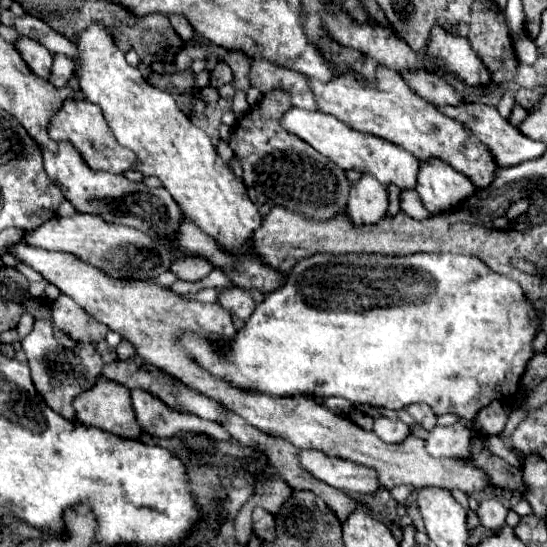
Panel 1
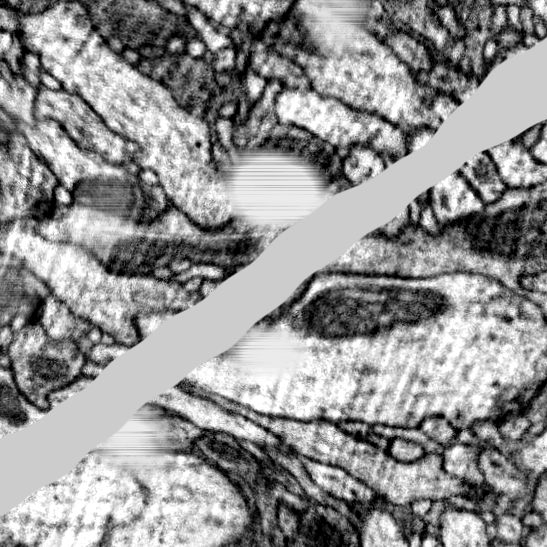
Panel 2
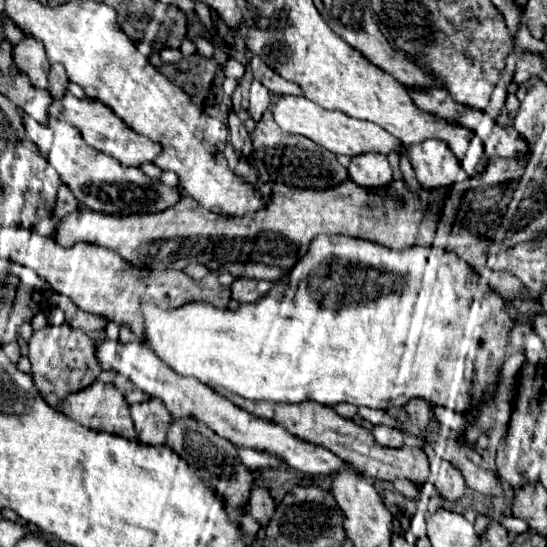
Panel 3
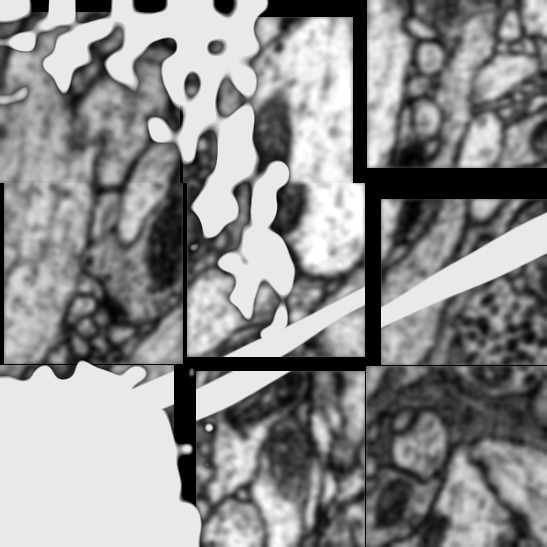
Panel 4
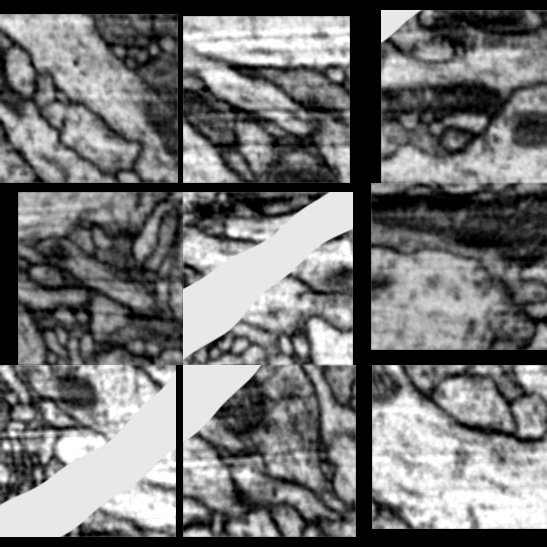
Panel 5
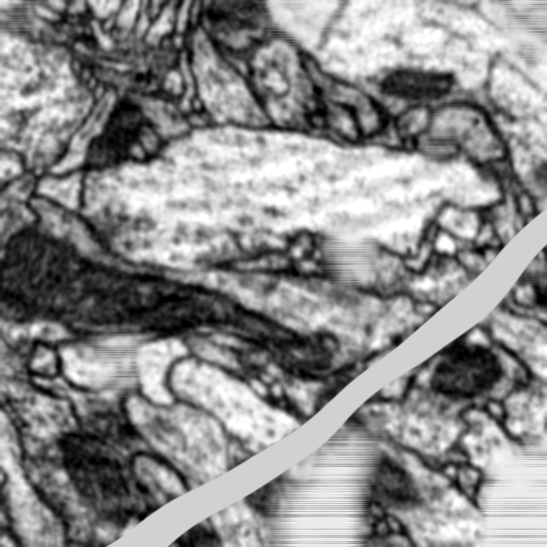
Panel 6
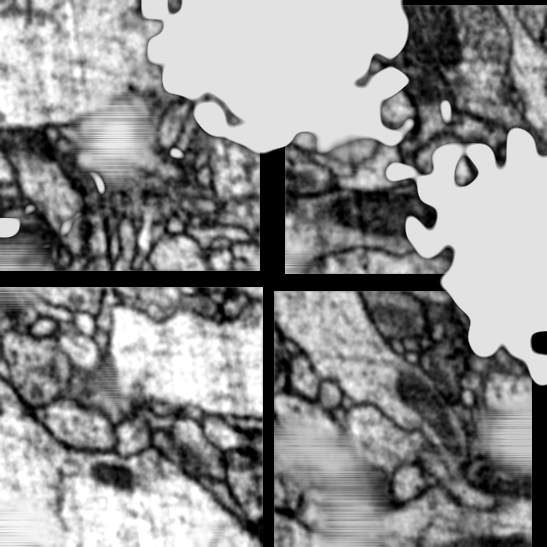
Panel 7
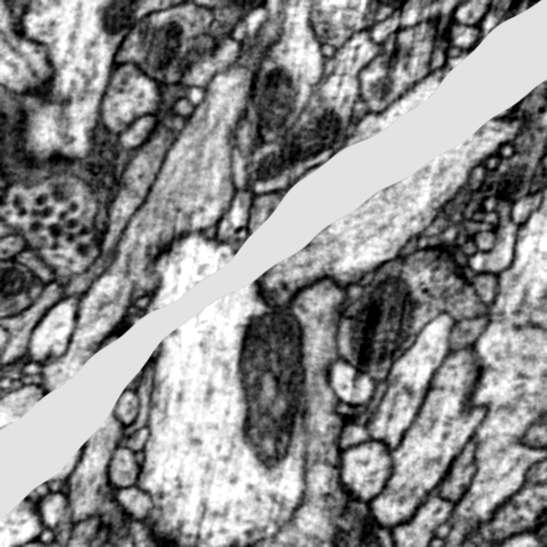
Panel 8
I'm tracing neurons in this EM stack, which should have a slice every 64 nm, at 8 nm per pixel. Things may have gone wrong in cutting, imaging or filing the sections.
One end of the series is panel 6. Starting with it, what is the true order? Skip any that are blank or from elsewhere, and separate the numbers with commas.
6, 7, 5, 3, 2, 1, 8, 4

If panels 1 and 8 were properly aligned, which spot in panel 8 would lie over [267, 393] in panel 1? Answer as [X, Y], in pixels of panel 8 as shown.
[147, 256]

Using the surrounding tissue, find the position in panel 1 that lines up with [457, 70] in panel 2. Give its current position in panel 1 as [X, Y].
[471, 105]

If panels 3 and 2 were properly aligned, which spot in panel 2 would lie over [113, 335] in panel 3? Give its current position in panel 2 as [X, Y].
[95, 333]

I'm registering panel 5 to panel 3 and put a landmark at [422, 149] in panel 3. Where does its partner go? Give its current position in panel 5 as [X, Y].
[244, 526]

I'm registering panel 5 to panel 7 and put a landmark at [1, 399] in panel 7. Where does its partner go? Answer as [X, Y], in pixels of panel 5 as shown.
[390, 377]

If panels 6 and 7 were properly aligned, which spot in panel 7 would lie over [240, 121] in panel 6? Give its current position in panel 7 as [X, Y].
[20, 133]

